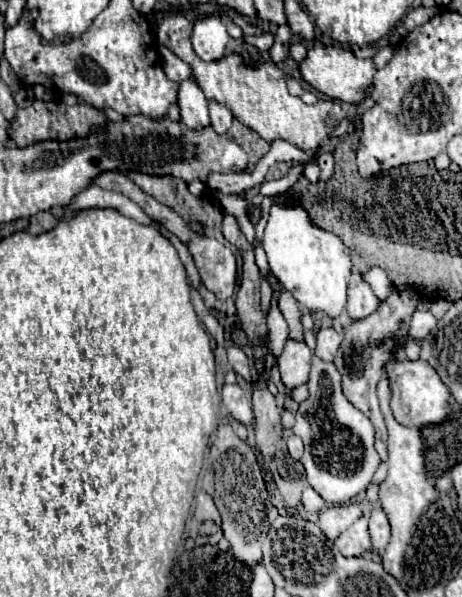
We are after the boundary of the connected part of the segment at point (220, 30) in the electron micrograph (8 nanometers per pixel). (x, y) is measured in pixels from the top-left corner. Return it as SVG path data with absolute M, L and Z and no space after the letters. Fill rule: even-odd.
M206 16L206 18L194 22L192 46L194 46L194 52L202 60L210 62L210 60L222 58L228 40L230 40L230 36L228 36L228 30L226 30L224 22L220 20L220 16Z

